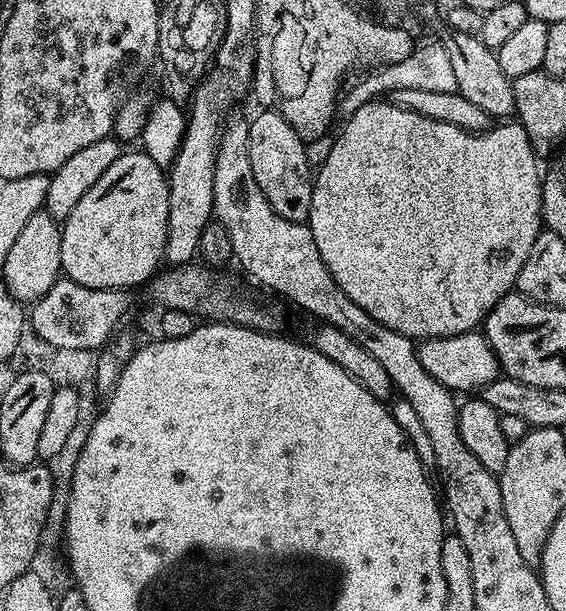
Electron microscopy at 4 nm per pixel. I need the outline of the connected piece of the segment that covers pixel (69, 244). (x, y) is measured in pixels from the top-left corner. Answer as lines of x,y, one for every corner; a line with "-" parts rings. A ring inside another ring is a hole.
136,151
137,153
122,152
119,159
115,159
115,163
111,163
111,167
107,167
107,171
103,171
102,177
95,183
95,187
91,187
91,191
87,191
87,195
83,195
83,199
79,199
79,203
75,203
75,211
71,211
71,215
67,215
61,225
61,271
68,280
79,283
83,287
95,287
96,289
123,289
133,291
136,285
141,285
150,280
158,272
159,266
162,264
165,255
165,240
167,239
167,219
169,209
169,183
167,180
166,170
160,169
159,166
148,157
144,151

